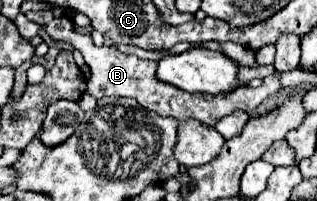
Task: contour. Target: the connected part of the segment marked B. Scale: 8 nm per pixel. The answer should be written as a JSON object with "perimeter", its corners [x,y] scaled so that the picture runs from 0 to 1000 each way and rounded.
{"perimeter":[[[208,80],[170,90],[164,109],[145,119],[145,169],[177,199],[177,209],[215,209],[233,239],[246,239],[271,299],[271,318],[284,328],[290,368],[278,388],[278,468],[297,488],[328,488],[328,478],[410,478],[423,498],[435,498],[442,527],[454,527],[461,547],[492,557],[498,577],[543,577],[555,597],[593,597],[593,587],[618,587],[656,627],[675,627],[681,597],[694,597],[700,577],[738,557],[738,547],[767,547],[779,562],[801,552],[811,527],[839,498],[845,478],[858,478],[864,458],[877,458],[890,438],[890,398],[877,368],[890,358],[864,358],[858,378],[839,378],[839,398],[826,408],[820,438],[789,438],[789,428],[757,428],[738,458],[719,468],[688,468],[681,478],[656,478],[656,468],[599,468],[580,458],[568,438],[543,438],[536,418],[505,418],[505,398],[492,398],[492,308],[473,299],[442,299],[429,279],[410,269],[385,269],[372,239],[360,229],[303,229],[297,199],[284,189],[284,169],[252,169],[233,159],[233,109]]]}

